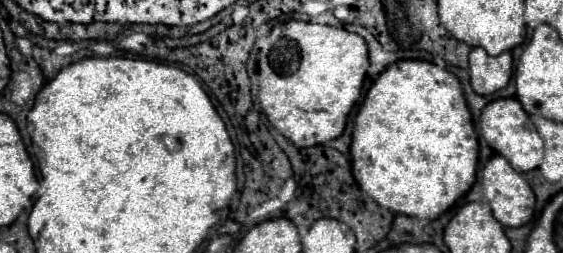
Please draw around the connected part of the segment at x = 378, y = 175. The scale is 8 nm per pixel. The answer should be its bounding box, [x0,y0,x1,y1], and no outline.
[352,59,479,220]

